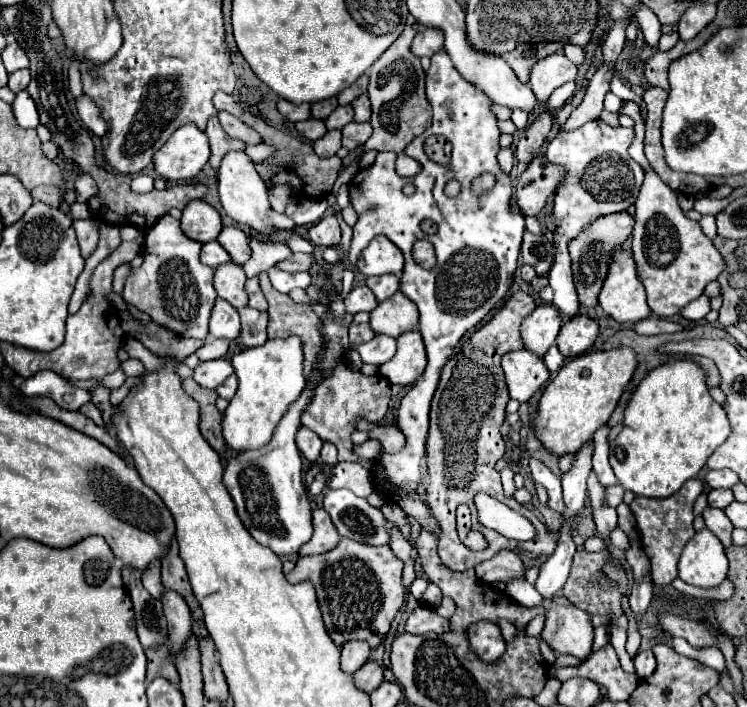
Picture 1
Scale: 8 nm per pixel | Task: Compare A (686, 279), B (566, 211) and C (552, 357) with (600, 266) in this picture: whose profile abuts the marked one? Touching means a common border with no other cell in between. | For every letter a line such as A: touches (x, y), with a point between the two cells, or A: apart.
A: touches (633, 225)
B: touches (569, 255)
C: apart

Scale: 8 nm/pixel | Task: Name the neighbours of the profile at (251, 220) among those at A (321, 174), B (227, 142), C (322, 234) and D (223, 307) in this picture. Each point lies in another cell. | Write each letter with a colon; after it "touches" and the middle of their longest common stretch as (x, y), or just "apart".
A: touches (259, 175)
B: touches (224, 156)
C: apart
D: apart

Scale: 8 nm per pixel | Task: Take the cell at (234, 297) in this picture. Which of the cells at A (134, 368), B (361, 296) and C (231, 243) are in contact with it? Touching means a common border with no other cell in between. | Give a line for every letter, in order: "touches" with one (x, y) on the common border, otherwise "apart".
A: apart
B: apart
C: touches (236, 262)

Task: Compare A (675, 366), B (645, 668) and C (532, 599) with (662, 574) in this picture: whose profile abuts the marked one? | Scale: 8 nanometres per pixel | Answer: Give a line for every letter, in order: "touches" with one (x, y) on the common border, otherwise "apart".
A: touches (670, 494)
B: apart
C: apart

